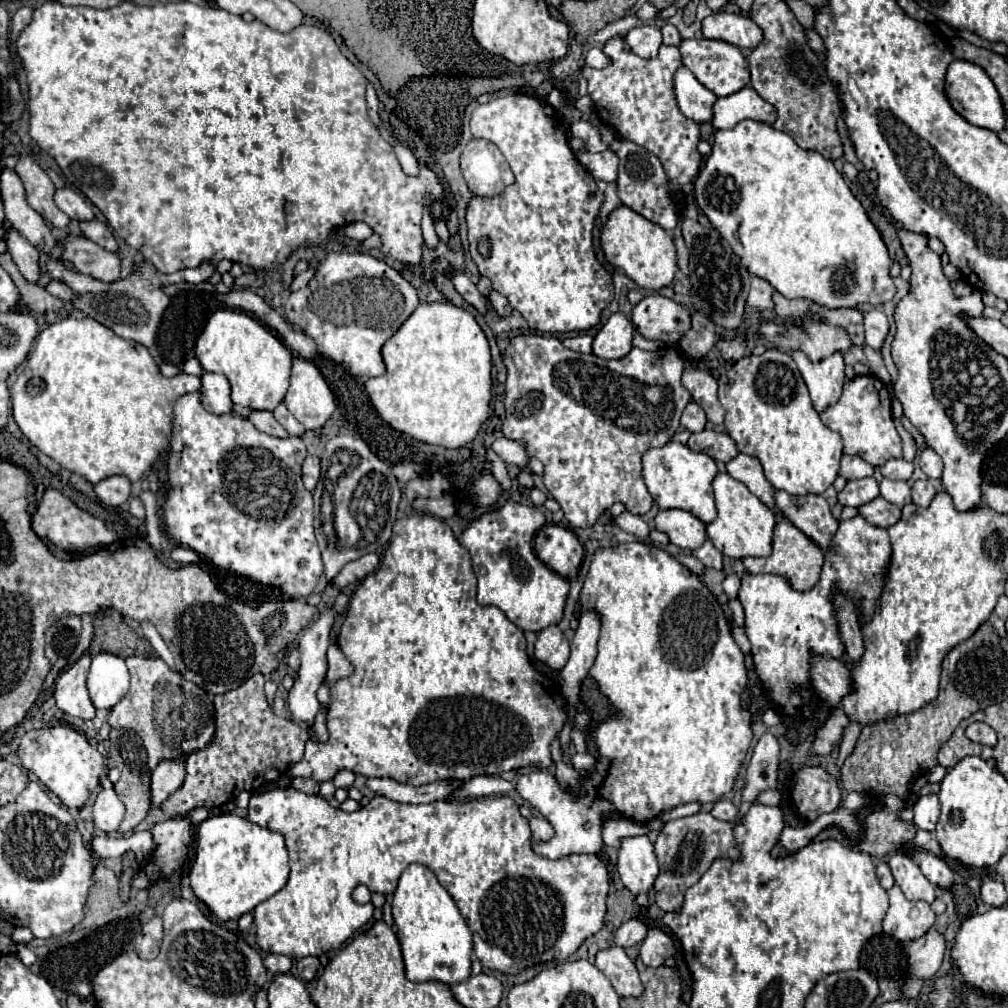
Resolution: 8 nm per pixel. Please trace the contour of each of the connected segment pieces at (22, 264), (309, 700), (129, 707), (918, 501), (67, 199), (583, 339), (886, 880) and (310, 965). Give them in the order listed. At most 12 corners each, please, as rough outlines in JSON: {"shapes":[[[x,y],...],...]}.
{"shapes":[[[9,227],[11,257],[27,281],[39,277],[39,251]],[[333,609],[299,639],[301,669],[287,693],[295,719],[309,727],[327,671]],[[127,657],[109,713],[153,769],[213,739],[213,703],[161,657]],[[927,479],[911,487],[913,503],[929,505],[937,489]],[[79,191],[55,193],[55,203],[75,221],[95,219]],[[591,335],[565,337],[563,345],[579,353],[591,353]],[[885,861],[877,865],[877,879],[883,889],[895,883]],[[315,957],[297,961],[299,977],[311,983],[317,977],[320,961]]]}

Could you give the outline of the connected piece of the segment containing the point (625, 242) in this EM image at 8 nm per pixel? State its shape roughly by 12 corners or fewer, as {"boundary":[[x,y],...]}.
{"boundary":[[619,205],[601,227],[605,259],[657,291],[677,273],[673,237]]}

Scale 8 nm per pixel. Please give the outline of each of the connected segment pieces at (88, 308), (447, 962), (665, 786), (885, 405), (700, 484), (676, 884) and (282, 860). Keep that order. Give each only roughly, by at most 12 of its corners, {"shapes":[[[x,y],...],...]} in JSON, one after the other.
{"shapes":[[[49,257],[71,305],[125,339],[151,347],[167,283],[207,281],[215,265],[167,275],[141,261],[103,283]],[[423,865],[393,919],[409,981],[471,975],[471,931]],[[643,541],[599,549],[583,797],[515,791],[549,859],[731,791],[753,737],[707,585]],[[875,375],[845,381],[821,421],[873,467],[901,457]],[[669,441],[643,457],[661,509],[717,517],[715,461]],[[701,811],[665,823],[653,889],[663,911],[717,857],[739,857],[731,823]],[[239,815],[197,831],[193,893],[223,921],[285,887],[283,835]]]}

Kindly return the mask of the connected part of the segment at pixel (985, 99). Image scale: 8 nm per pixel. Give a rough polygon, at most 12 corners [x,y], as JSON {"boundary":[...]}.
{"boundary":[[955,59],[945,93],[971,125],[1001,131],[1005,111],[989,75]]}

